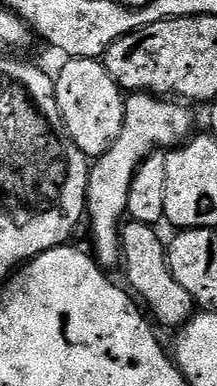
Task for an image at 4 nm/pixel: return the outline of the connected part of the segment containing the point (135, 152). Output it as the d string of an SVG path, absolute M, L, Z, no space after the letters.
M149 92L127 95L125 102L126 113L120 134L113 146L103 156L97 157L91 167L86 191L88 224L90 220L90 232L94 235L92 252L99 265L106 270L123 263L122 225L128 216L128 190L132 190L132 178L136 170L146 157L159 150L173 150L185 144L195 131L194 116L186 109L189 107L185 103Z

